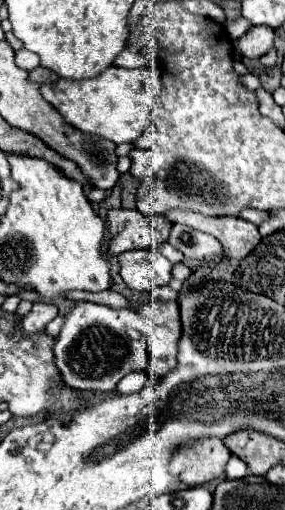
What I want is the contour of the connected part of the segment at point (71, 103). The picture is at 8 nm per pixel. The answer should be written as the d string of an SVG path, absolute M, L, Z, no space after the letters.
M110 65L92 81L62 79L40 87L42 97L54 105L66 123L84 133L94 133L104 139L120 143L134 143L150 123L150 111L158 97L160 83L148 67L124 69Z

